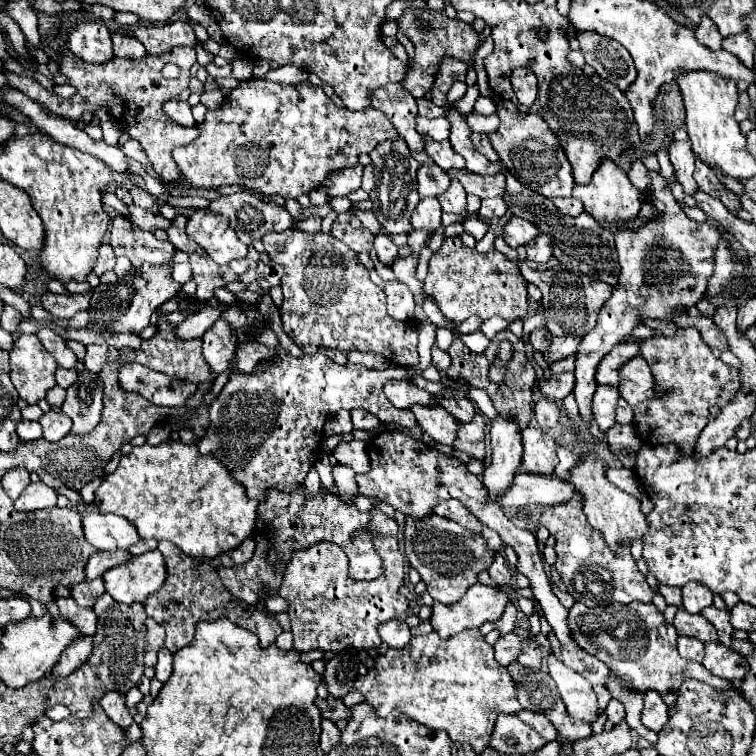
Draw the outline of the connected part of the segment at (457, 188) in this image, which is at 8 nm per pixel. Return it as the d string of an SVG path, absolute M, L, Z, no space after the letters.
M451 179L449 189L443 195L439 195L437 199L441 203L443 213L455 213L459 217L467 215L467 193L457 179Z

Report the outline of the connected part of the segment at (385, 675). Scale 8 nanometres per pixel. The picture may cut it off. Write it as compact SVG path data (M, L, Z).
M479 629L459 631L459 635L451 635L451 639L439 639L433 631L423 637L413 637L403 649L387 649L387 653L375 659L375 667L355 681L355 689L371 707L375 707L377 715L387 717L393 709L399 709L403 715L429 729L447 731L453 743L469 743L475 753L481 753L489 745L489 735L499 713L517 713L521 709L515 683L509 677L507 667L495 661L493 647L485 641Z

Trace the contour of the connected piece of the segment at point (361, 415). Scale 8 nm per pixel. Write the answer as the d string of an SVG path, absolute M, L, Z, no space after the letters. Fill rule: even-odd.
M353 409L351 411L351 417L353 417L353 427L355 429L365 429L365 431L371 431L371 429L379 429L381 423L375 415L371 415L369 411L363 411L363 409Z

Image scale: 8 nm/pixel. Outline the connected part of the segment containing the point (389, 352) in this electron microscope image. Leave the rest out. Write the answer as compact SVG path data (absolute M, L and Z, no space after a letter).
M287 229L283 233L269 233L263 237L265 251L273 261L285 267L283 275L283 305L279 309L287 335L297 345L323 345L339 351L373 351L401 367L415 367L419 363L417 353L417 327L395 321L387 313L385 293L379 285L369 279L365 265L359 265L355 251L341 241L335 241L329 233L305 233L299 229Z

